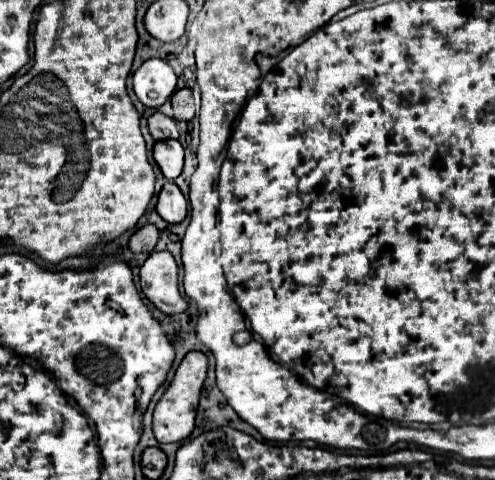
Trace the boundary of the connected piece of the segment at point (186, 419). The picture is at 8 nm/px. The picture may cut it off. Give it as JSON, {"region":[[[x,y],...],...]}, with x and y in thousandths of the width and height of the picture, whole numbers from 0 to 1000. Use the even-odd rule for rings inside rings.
{"region":[[[380,733],[372,742],[364,763],[356,767],[356,779],[352,779],[339,813],[331,817],[331,825],[323,829],[323,838],[311,850],[307,900],[319,921],[368,921],[372,913],[384,908],[384,900],[392,896],[392,867],[396,867],[396,850],[400,850],[404,813],[416,792],[416,775],[420,775],[420,746],[408,733]]]}

